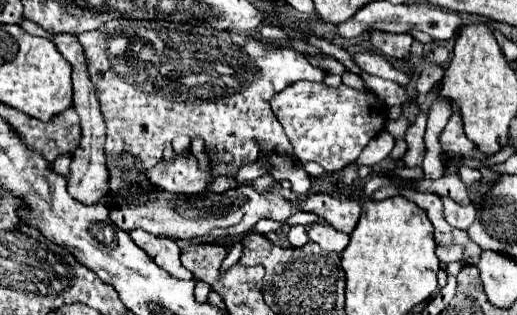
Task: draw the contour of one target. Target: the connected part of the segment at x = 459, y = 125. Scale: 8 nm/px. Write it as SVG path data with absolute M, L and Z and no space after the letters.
M456 111L450 117L444 131L440 133L440 145L446 153L456 153L460 157L476 151L476 145L472 145L472 141L468 141L468 137L464 133L464 121Z

